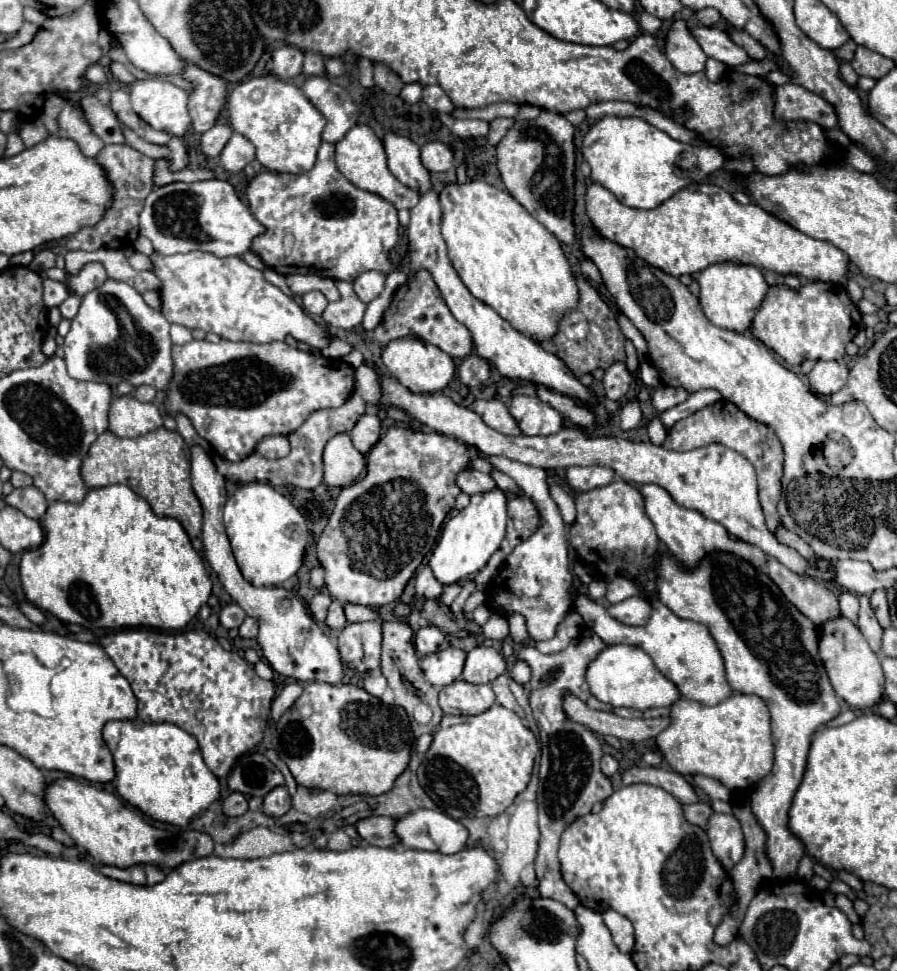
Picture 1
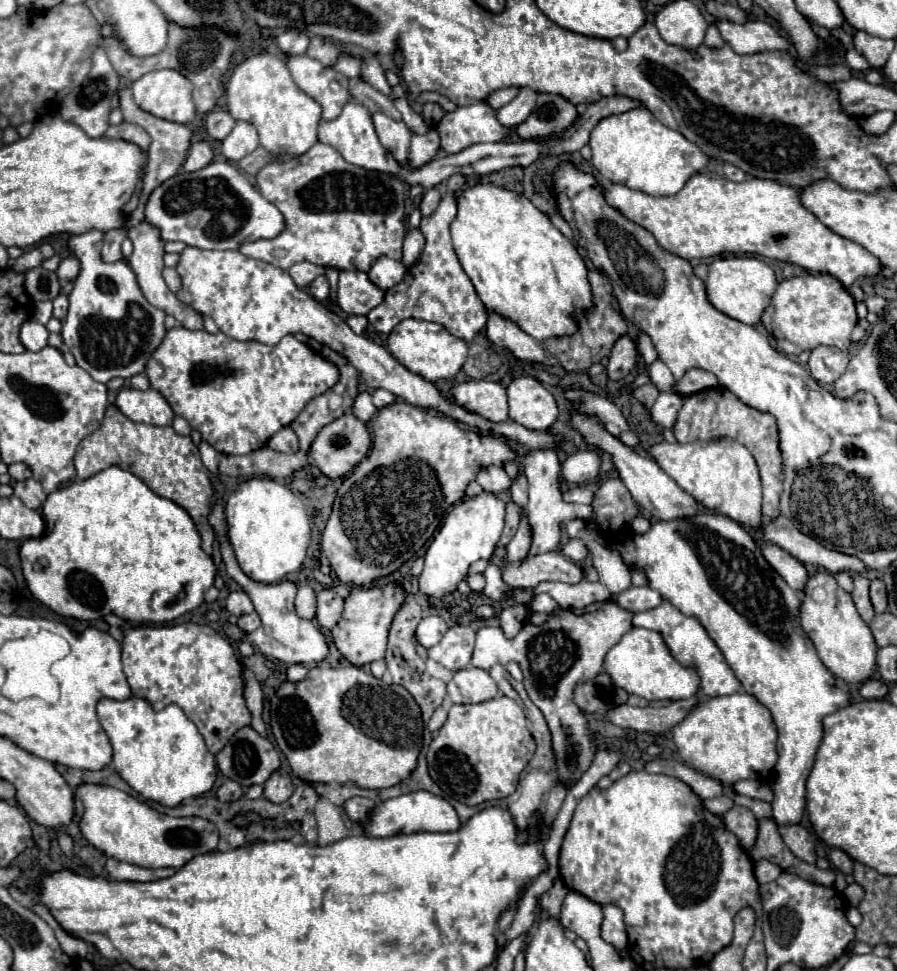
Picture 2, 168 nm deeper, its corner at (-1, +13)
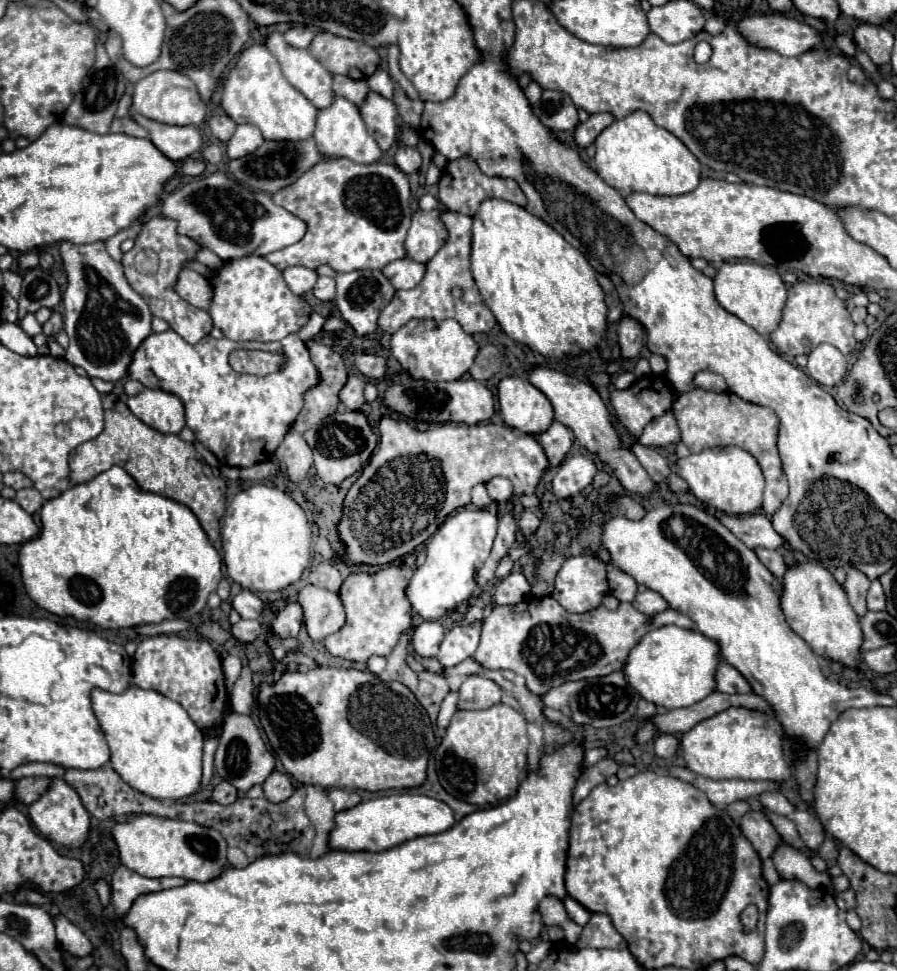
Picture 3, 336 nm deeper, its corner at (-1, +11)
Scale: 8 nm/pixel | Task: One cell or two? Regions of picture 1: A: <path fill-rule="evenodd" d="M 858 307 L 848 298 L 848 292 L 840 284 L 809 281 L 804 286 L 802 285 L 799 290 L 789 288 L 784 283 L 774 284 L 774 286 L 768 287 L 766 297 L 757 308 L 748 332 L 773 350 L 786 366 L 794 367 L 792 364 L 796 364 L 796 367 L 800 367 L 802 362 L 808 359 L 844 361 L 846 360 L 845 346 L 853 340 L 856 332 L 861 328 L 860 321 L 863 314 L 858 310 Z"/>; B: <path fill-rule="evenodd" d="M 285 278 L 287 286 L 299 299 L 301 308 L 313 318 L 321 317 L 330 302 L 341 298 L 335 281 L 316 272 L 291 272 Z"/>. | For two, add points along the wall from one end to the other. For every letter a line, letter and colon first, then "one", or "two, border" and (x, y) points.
A: one
B: two, border (298, 298), (306, 291), (316, 289), (329, 302)

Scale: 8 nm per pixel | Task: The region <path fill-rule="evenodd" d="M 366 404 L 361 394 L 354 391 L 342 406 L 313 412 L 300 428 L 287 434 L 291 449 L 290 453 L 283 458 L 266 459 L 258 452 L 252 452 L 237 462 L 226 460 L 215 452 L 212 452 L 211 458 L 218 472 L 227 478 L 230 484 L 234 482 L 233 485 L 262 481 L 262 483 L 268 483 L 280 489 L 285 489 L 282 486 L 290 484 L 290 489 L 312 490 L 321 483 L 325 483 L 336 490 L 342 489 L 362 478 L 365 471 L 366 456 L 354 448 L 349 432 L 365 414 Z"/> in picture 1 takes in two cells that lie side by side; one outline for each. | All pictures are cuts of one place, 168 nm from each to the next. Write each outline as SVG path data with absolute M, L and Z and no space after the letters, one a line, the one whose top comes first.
M354 391L342 406L313 412L313 414L302 423L300 428L287 434L291 449L290 453L283 458L266 459L260 456L258 452L252 452L252 454L249 454L249 456L237 462L226 460L226 458L223 458L215 452L212 452L211 458L218 472L220 472L224 478L227 478L230 484L234 482L233 485L262 481L262 483L268 483L280 489L285 489L282 486L288 486L288 484L290 484L290 489L316 489L318 485L323 483L323 451L324 447L326 447L326 443L328 443L330 438L336 436L336 434L351 432L356 422L365 414L366 404L361 394L358 394L358 391Z
M349 433L336 434L328 440L323 451L323 483L342 489L362 478L366 467L365 455L360 454Z

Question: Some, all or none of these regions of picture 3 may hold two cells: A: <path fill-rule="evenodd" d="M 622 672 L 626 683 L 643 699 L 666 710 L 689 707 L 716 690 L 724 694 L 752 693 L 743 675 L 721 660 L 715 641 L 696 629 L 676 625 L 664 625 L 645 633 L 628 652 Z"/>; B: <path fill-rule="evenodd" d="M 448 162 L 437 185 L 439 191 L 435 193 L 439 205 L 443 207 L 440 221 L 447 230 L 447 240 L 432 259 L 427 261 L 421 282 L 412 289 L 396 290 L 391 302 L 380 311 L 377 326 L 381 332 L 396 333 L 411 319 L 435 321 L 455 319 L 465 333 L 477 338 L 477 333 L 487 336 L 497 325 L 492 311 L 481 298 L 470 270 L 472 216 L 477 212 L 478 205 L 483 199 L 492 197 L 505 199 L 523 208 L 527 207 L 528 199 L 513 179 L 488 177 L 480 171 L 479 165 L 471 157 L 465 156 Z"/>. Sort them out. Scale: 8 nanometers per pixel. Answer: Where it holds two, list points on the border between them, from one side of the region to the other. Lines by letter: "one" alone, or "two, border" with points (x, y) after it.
A: two, border (720, 659), (714, 671), (715, 690)
B: two, border (443, 209), (455, 210), (471, 217)

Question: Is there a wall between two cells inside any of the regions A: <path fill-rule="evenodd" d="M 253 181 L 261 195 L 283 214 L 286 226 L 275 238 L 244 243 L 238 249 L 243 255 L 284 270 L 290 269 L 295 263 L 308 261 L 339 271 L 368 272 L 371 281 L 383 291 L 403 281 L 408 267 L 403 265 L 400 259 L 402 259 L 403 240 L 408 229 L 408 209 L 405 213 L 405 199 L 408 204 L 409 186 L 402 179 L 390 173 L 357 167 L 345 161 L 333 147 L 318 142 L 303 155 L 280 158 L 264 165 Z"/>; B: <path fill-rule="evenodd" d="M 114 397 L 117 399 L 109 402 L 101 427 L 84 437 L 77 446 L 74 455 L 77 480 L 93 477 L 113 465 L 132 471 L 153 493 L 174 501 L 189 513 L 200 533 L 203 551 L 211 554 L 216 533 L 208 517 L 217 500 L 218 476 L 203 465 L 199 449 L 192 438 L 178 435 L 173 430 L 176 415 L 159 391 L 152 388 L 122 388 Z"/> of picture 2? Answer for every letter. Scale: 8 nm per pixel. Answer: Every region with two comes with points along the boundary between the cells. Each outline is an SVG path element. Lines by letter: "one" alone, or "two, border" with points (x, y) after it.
A: two, border (399, 260), (383, 255), (370, 267), (368, 272)
B: two, border (111, 402), (132, 420), (158, 426), (171, 426)

